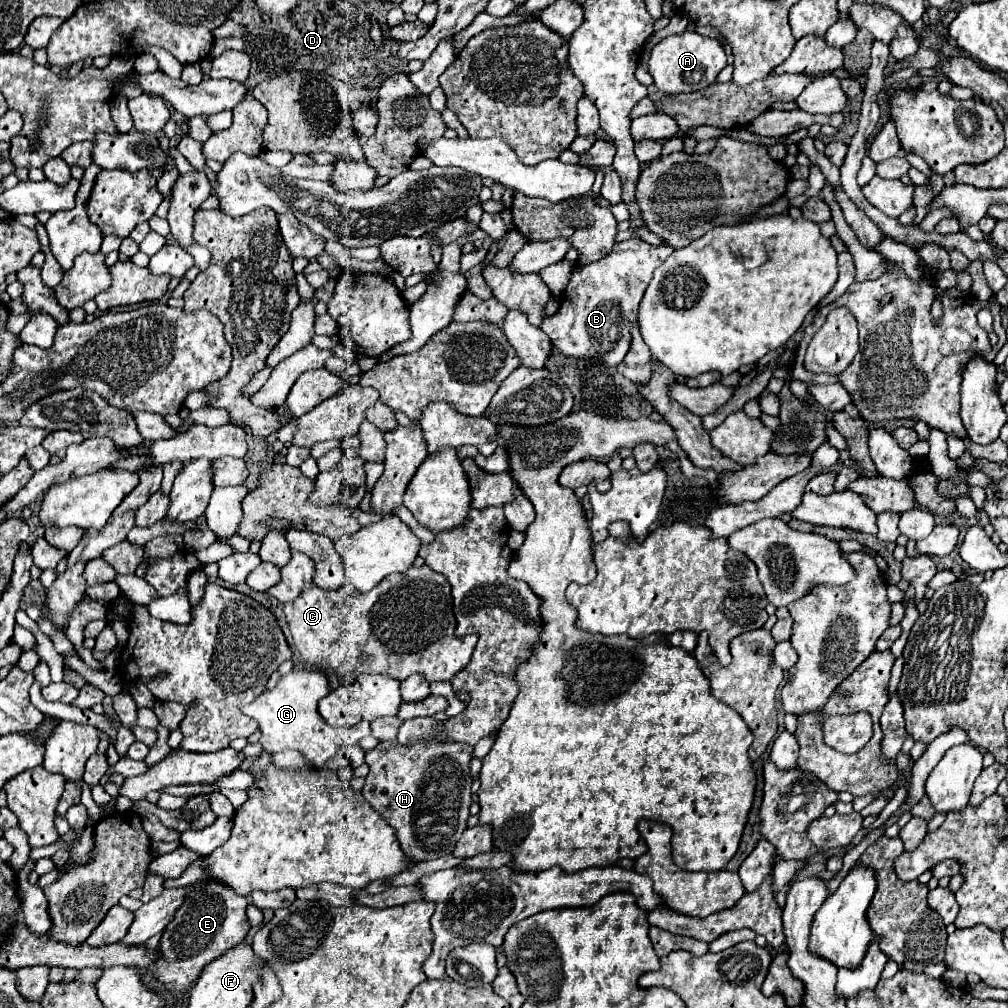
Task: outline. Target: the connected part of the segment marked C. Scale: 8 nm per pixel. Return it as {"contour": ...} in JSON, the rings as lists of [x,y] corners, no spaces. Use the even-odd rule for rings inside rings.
{"contour":[[[413,566],[403,574],[389,574],[367,594],[357,592],[349,582],[331,592],[311,586],[297,600],[283,604],[283,612],[301,658],[309,664],[315,664],[317,668],[333,670],[343,686],[351,684],[363,672],[389,674],[397,680],[405,680],[411,674],[423,674],[427,682],[451,680],[461,668],[469,664],[477,644],[477,634],[467,634],[463,638],[455,636],[457,622],[453,616],[451,586],[443,574],[431,570],[429,566]],[[359,656],[365,656],[363,664],[359,662]]]}

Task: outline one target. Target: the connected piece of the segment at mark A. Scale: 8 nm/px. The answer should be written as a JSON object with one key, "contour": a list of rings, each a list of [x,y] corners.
{"contour":[[[685,30],[681,34],[667,36],[661,40],[649,58],[649,74],[653,76],[653,84],[663,94],[681,94],[681,92],[697,92],[715,82],[717,74],[727,66],[727,56],[719,40],[701,36],[697,32]]]}

